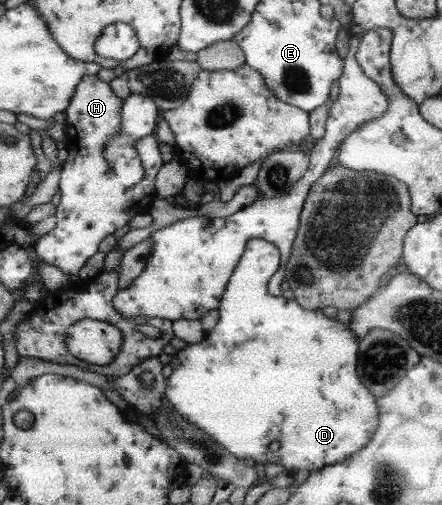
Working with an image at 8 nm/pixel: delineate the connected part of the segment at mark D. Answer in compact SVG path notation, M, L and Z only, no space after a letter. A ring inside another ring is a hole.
M251 239L245 243L245 250L234 268L230 279L226 285L226 290L220 298L218 313L219 318L214 329L205 334L205 338L200 343L188 344L185 348L178 350L177 358L180 360L180 367L174 369L167 377L165 397L166 402L171 404L177 413L188 419L190 423L196 425L204 433L210 435L216 442L221 443L232 455L238 459L253 463L275 463L285 467L286 470L294 470L298 473L317 470L318 468L338 463L352 455L355 451L360 451L378 429L378 406L376 397L366 389L360 379L356 377L356 363L358 363L358 342L359 338L349 328L349 323L344 324L336 317L330 318L320 312L320 309L306 311L298 305L296 300L292 301L281 297L274 297L267 291L268 280L279 268L279 249L263 239ZM278 441L280 449L270 451L270 443Z

